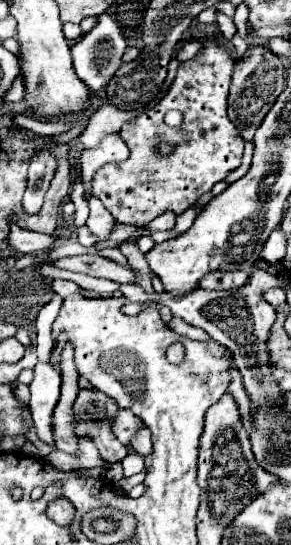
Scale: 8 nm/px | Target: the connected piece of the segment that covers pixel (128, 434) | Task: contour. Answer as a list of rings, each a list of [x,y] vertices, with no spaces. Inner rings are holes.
[[[118,409],[118,413],[112,419],[112,433],[120,439],[120,443],[128,445],[134,433],[142,427],[144,423],[128,409]]]

